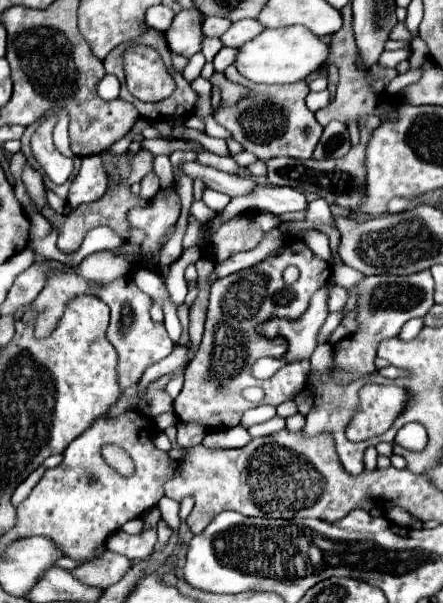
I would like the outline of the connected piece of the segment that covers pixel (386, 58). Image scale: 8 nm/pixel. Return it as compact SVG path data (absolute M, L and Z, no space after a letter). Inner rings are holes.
M404 47L404 49L398 49L398 51L384 51L384 53L380 55L380 63L386 65L386 67L396 67L400 61L408 59L410 53L412 53L410 47Z

